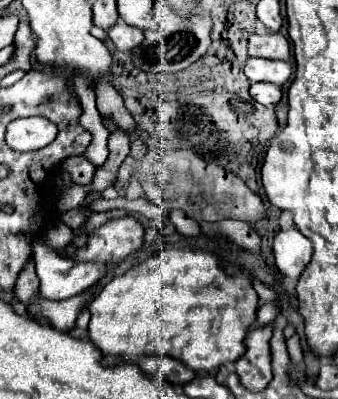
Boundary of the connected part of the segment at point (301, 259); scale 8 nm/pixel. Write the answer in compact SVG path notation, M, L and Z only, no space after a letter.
M296 228L280 230L274 238L274 258L282 274L298 280L312 258L312 242L298 234Z

